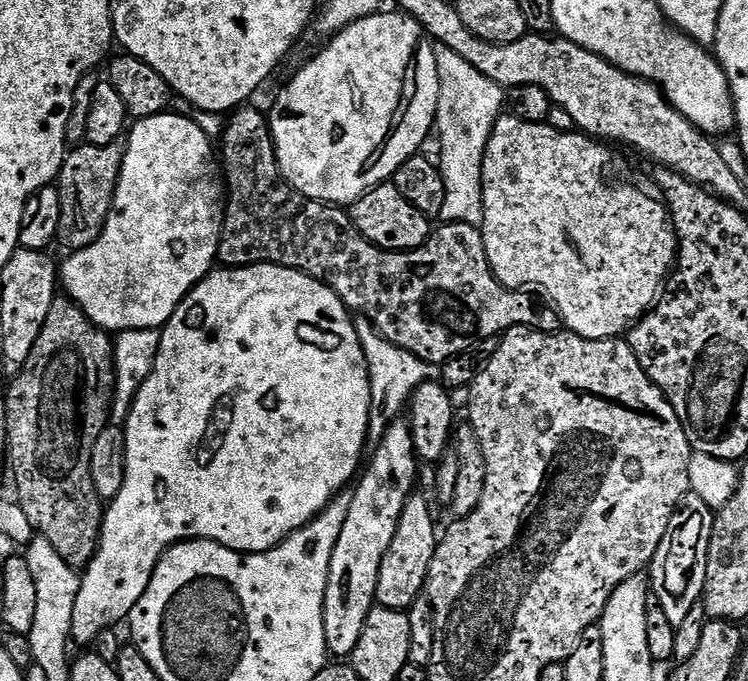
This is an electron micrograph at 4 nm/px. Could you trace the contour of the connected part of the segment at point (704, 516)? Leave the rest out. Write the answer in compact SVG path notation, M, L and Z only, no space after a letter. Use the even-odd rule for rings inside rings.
M689 490L682 496L682 502L674 510L670 518L670 526L666 526L666 534L658 546L650 565L650 592L651 595L658 598L658 606L666 613L666 618L677 628L682 626L686 614L694 610L696 604L704 599L704 587L706 586L706 558L710 550L710 534L712 533L712 522L714 519L714 510L702 502L698 494Z

